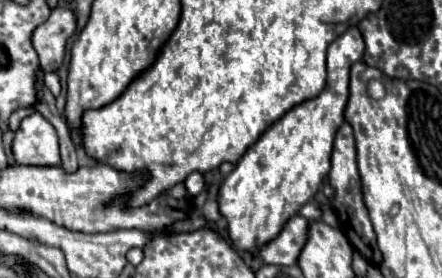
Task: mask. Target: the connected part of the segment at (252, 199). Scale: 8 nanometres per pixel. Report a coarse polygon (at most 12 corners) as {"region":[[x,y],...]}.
{"region":[[356,27],[328,45],[324,91],[290,109],[218,191],[258,255],[330,171]]}

